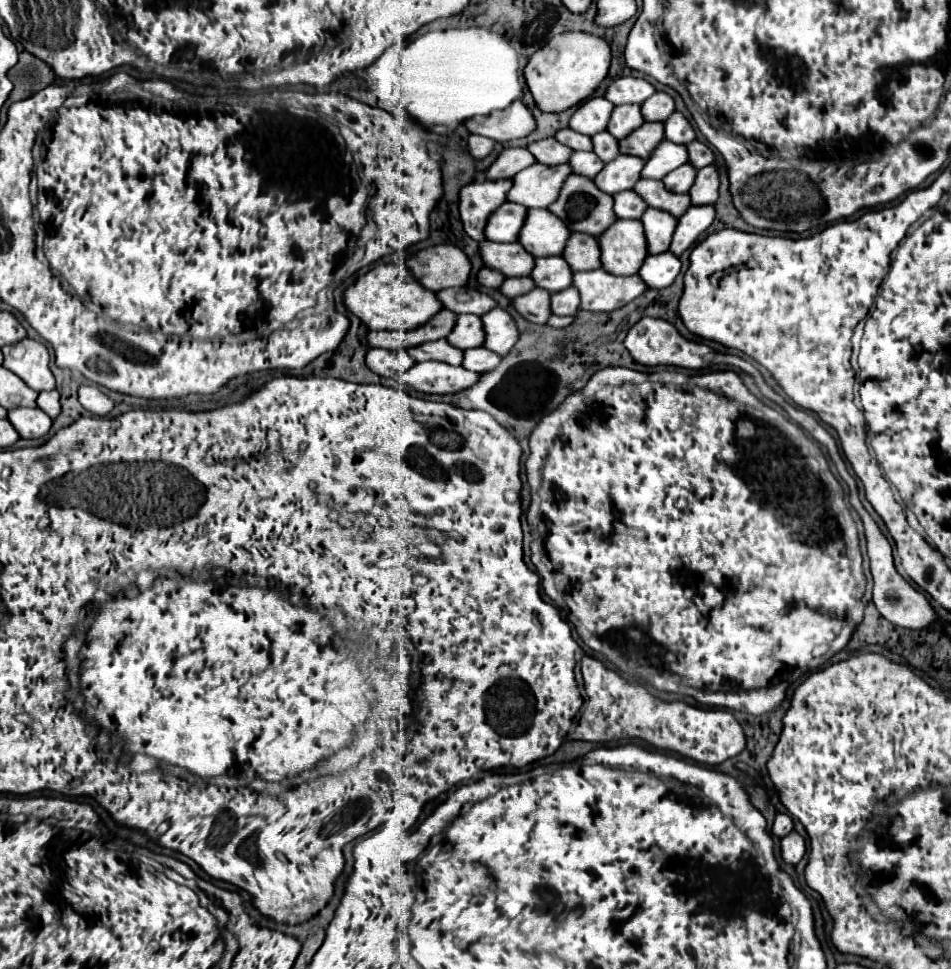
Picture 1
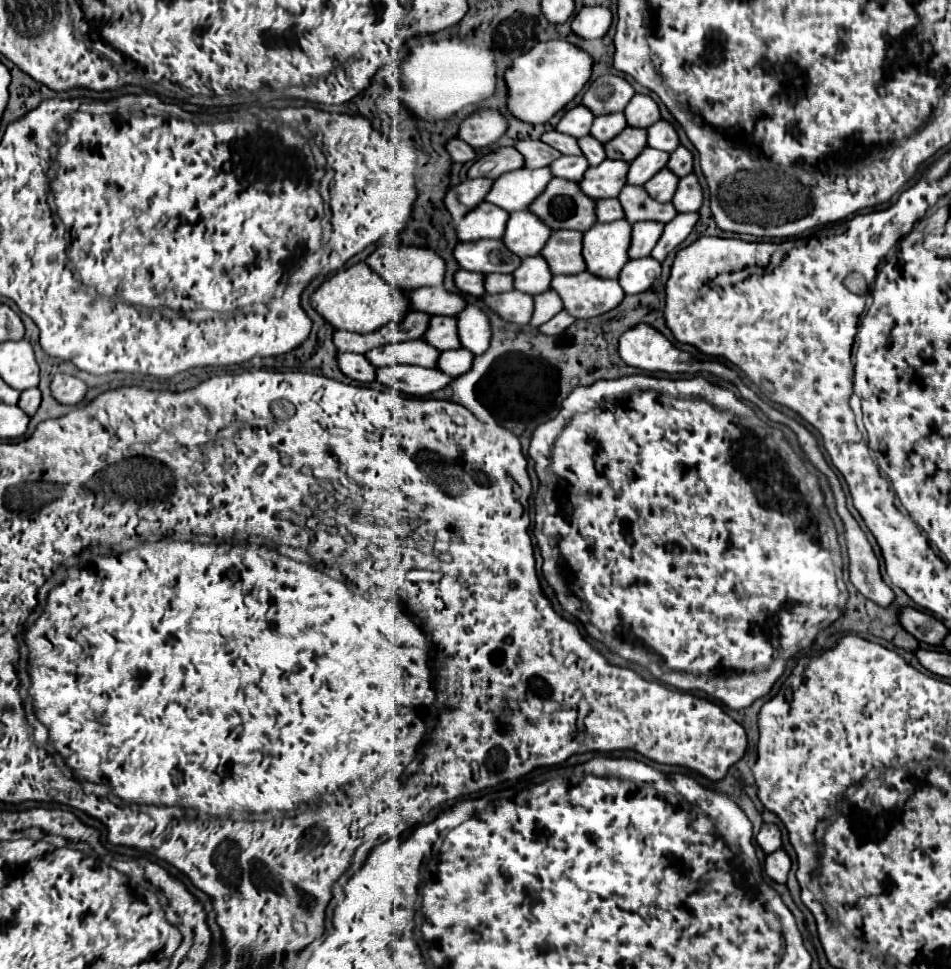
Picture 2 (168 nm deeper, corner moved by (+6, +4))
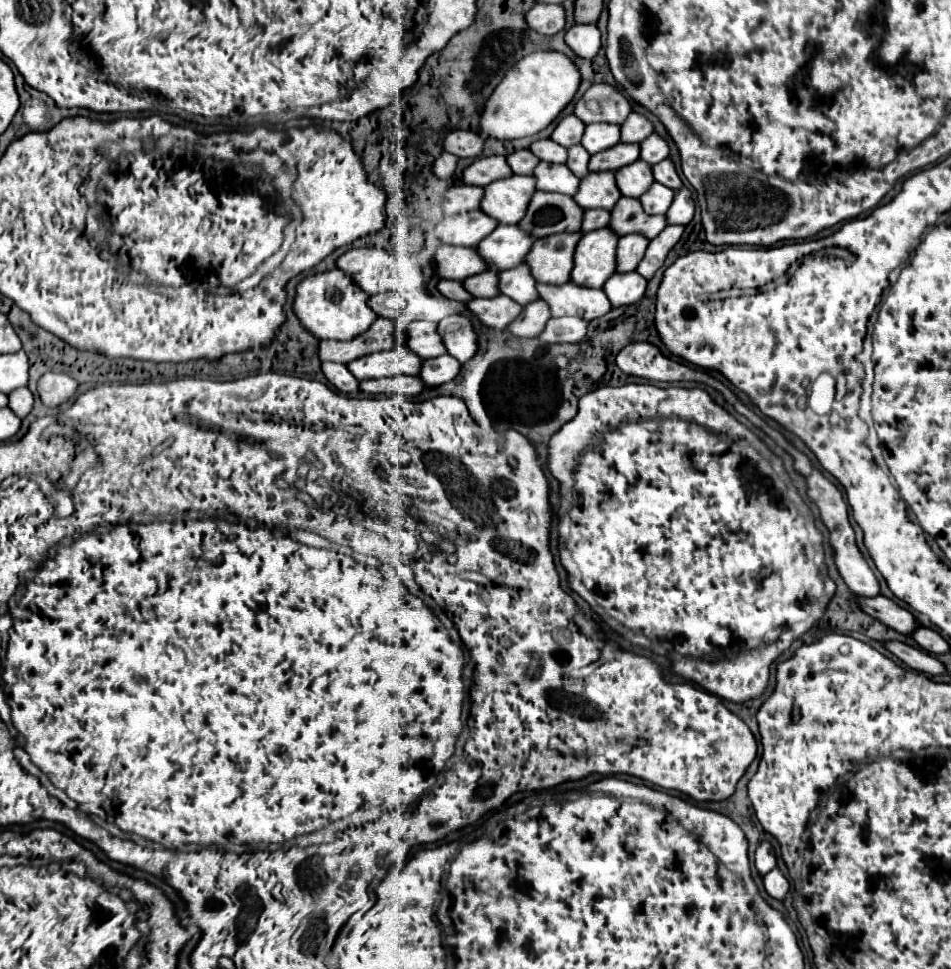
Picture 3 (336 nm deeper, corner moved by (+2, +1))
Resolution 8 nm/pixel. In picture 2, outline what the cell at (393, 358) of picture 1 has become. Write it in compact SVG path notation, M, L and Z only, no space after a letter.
M339 354L337 356L339 370L357 382L373 382L375 380L375 368L367 362L361 354Z

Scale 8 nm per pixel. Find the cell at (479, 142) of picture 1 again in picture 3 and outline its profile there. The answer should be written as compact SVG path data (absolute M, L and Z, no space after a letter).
M445 151L445 153L433 163L433 173L435 173L439 179L451 179L451 175L453 175L455 169L457 169L457 163L459 163L459 157Z

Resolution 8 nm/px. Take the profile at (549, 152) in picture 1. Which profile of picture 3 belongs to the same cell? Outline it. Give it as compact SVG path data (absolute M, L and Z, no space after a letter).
M519 149L515 153L511 153L507 157L509 167L513 169L513 173L517 175L533 175L533 169L539 163L539 157L533 157L533 153L529 153L529 149Z

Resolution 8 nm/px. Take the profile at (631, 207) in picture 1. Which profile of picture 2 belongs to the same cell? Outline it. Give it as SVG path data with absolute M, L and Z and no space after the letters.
M617 198L597 200L597 202L595 202L595 218L597 218L597 222L621 220L621 218L623 218L623 212L621 212L619 200L617 200Z

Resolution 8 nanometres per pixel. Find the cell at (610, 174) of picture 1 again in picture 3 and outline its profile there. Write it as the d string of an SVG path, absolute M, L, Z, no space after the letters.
M599 171L589 173L581 179L579 191L575 193L575 201L583 209L613 209L613 205L621 199L621 191L615 181L615 171Z

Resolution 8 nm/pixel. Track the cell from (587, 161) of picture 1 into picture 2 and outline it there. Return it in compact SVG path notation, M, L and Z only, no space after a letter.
M561 156L549 164L549 170L555 178L581 182L581 178L587 170L587 162L583 156Z

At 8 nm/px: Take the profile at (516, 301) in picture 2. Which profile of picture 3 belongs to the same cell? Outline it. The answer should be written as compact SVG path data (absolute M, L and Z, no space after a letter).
M497 295L491 299L473 299L467 303L467 307L491 329L507 329L509 323L513 323L525 307L513 301L507 295Z

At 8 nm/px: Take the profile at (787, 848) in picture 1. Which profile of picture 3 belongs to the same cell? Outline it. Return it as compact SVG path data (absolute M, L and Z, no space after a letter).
M779 867L771 869L765 877L763 877L763 883L765 883L765 891L775 897L775 899L785 899L785 895L789 893L789 881L787 877L781 873Z

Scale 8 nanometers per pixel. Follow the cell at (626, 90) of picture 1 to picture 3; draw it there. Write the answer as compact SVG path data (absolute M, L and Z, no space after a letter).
M609 83L591 85L575 105L575 115L585 123L615 123L621 125L631 113L629 99Z

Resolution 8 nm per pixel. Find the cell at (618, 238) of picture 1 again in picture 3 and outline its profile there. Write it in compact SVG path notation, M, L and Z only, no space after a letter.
M609 227L585 233L575 251L575 269L571 273L573 283L603 287L617 271L617 243L619 235Z

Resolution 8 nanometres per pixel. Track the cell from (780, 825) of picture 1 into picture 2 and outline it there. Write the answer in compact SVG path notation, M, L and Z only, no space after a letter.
M763 824L761 832L757 834L757 844L765 854L773 854L775 850L781 848L781 832L779 826L775 824Z

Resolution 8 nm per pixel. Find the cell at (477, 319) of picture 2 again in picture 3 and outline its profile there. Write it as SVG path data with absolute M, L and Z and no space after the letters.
M453 313L439 321L439 331L445 341L447 353L457 357L461 363L467 363L477 353L477 333L469 317Z

